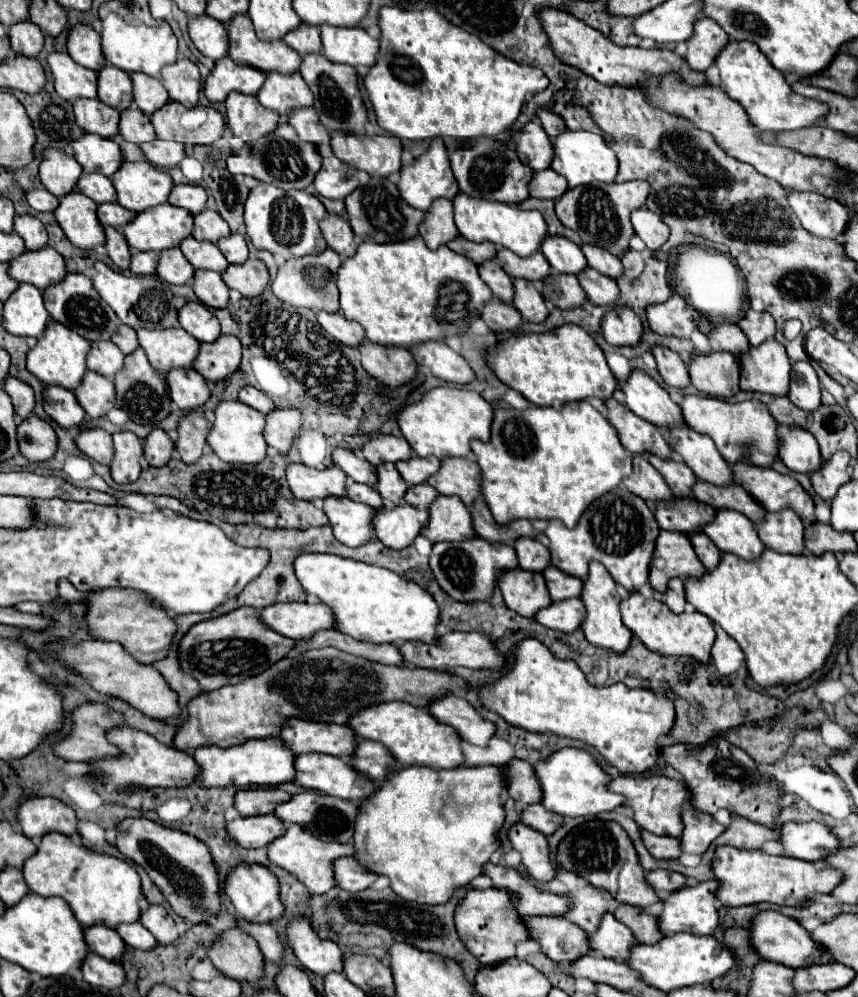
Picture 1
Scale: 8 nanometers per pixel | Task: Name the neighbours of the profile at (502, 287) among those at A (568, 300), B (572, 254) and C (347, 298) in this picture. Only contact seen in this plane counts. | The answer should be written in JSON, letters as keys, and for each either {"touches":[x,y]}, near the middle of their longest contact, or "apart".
{"A":"apart","B":"apart","C":{"touches":[485,282]}}

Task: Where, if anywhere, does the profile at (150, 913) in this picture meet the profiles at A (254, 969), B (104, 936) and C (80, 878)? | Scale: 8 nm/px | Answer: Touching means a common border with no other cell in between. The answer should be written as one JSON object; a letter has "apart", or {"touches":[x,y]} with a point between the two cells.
{"A":"apart","B":"apart","C":{"touches":[141,914]}}

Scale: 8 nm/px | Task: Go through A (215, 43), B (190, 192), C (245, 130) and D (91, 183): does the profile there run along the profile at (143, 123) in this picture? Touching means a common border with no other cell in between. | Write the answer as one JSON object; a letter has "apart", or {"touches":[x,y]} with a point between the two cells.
{"A":"apart","B":"apart","C":"apart","D":"apart"}

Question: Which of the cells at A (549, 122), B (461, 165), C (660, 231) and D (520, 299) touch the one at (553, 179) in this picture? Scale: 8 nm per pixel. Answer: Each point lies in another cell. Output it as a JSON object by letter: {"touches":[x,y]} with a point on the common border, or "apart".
{"A":"apart","B":{"touches":[529,184]},"C":"apart","D":"apart"}

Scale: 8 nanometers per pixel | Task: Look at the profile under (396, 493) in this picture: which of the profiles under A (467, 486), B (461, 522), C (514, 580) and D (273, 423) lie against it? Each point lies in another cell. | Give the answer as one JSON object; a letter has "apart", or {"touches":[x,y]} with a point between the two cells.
{"A":"apart","B":"apart","C":"apart","D":"apart"}

